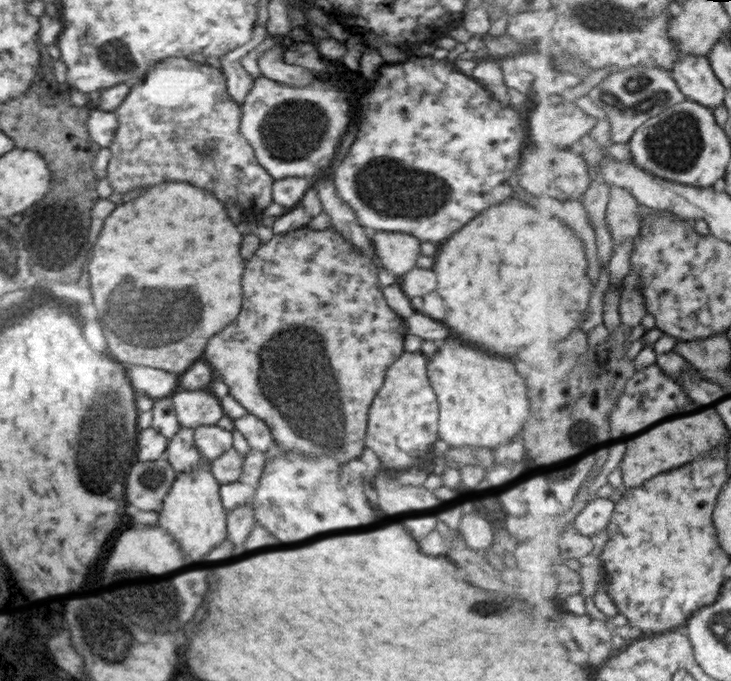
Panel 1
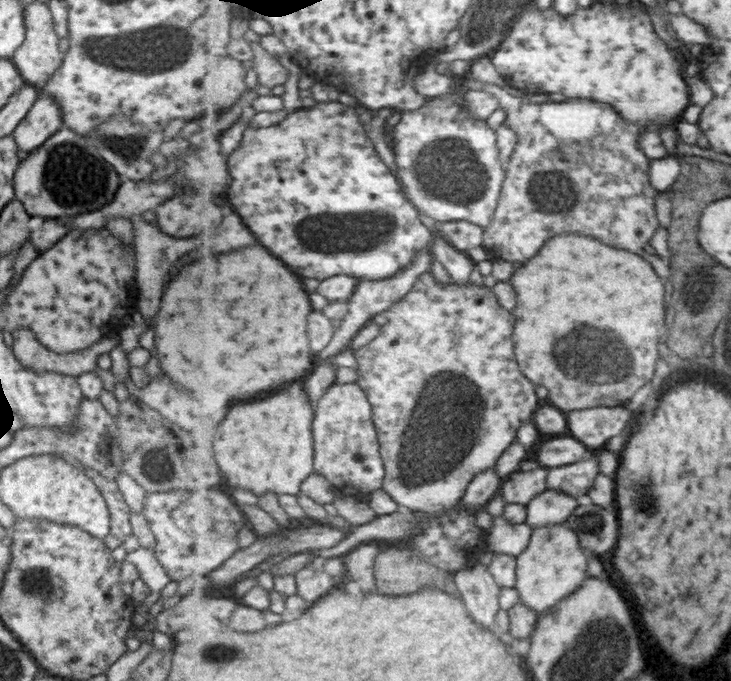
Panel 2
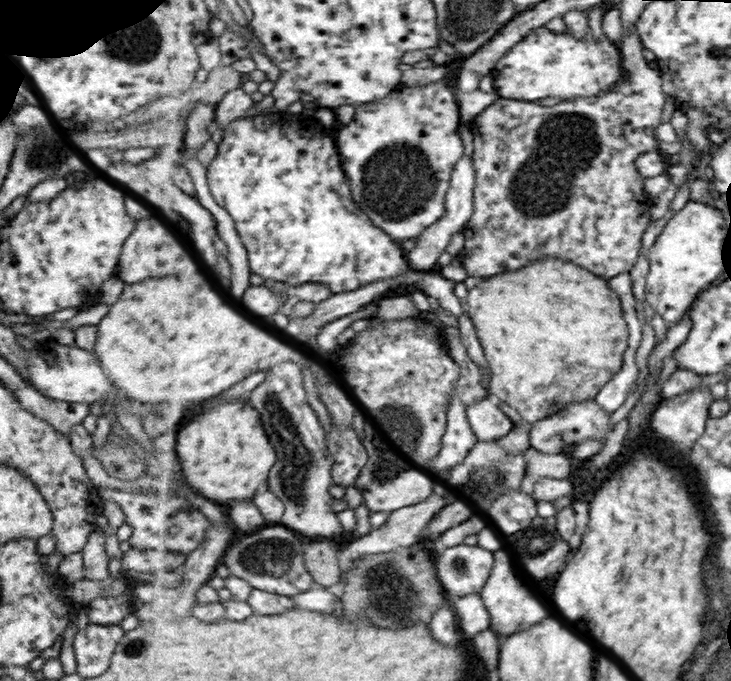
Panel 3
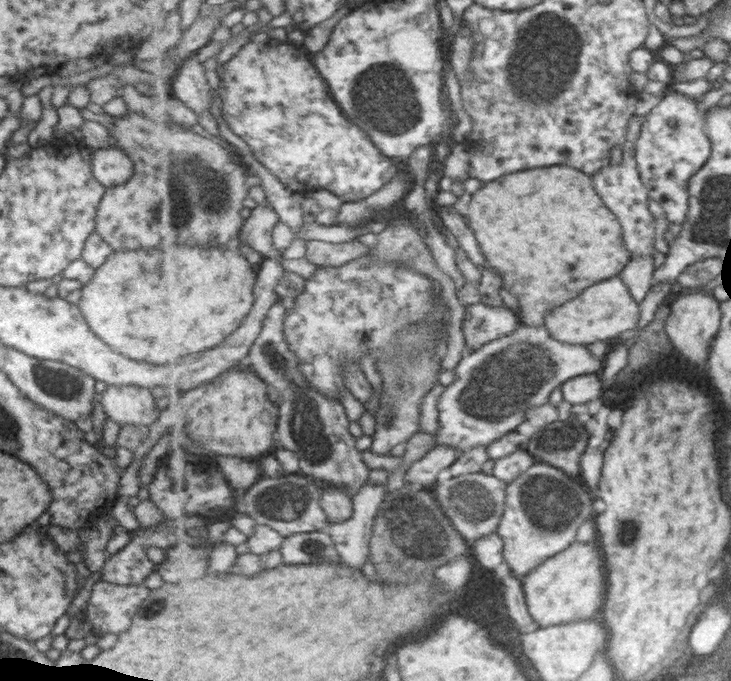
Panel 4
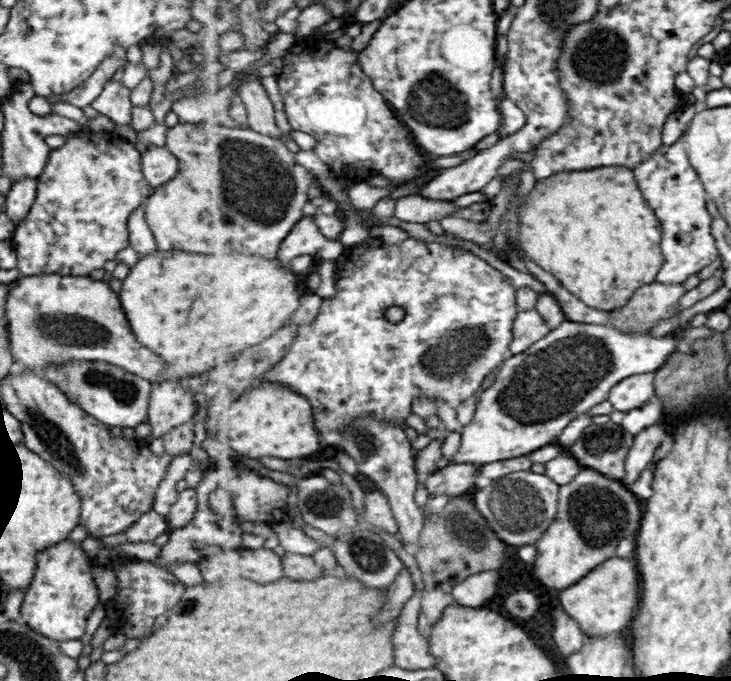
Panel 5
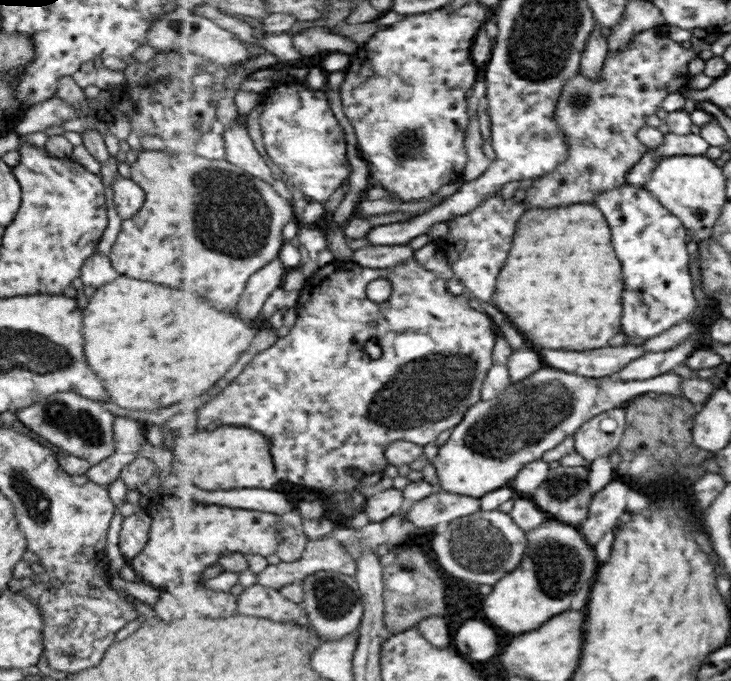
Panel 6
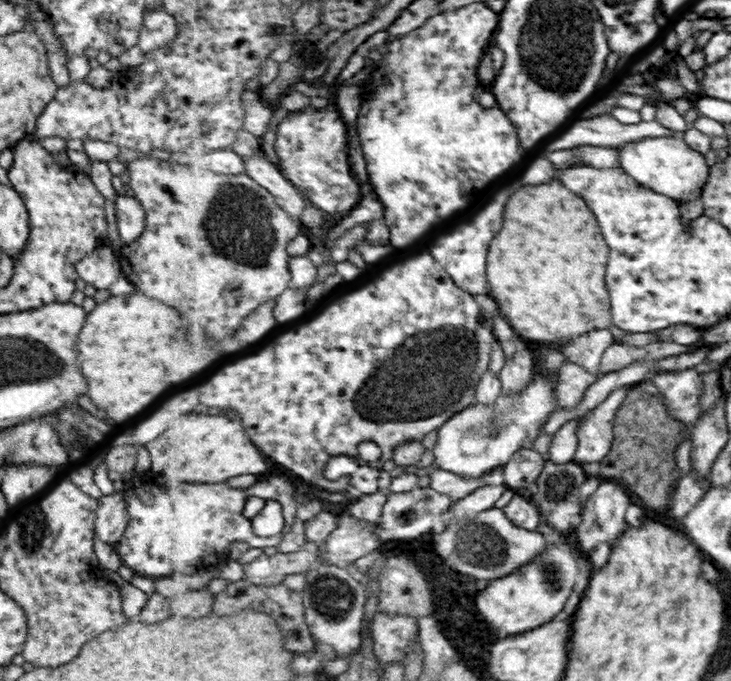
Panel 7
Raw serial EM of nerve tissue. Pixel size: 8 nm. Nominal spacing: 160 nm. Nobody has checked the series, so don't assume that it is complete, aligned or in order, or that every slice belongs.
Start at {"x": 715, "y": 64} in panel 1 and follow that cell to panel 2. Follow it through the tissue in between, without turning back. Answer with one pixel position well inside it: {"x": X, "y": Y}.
{"x": 1, "y": 125}

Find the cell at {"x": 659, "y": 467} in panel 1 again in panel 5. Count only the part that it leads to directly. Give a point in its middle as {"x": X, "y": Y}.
{"x": 24, "y": 504}

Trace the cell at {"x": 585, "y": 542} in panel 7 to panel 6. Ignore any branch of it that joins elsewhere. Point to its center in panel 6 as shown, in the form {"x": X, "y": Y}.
{"x": 607, "y": 507}

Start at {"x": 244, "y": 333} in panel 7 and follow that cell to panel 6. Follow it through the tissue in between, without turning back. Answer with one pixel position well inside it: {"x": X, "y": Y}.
{"x": 269, "y": 280}

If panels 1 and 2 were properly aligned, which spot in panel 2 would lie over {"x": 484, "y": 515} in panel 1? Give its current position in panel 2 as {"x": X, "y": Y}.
{"x": 252, "y": 570}

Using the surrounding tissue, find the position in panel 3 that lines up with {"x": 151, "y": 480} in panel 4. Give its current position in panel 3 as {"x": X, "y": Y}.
{"x": 135, "y": 522}

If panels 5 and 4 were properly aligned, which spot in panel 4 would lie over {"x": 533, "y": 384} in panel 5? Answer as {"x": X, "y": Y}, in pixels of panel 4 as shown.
{"x": 485, "y": 384}

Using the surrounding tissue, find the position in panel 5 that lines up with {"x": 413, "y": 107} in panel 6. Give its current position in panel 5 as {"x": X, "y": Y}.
{"x": 437, "y": 71}

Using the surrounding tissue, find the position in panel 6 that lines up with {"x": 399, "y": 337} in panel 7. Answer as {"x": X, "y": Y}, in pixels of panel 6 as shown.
{"x": 411, "y": 353}

